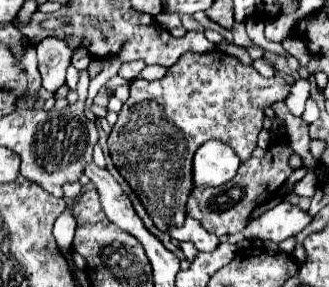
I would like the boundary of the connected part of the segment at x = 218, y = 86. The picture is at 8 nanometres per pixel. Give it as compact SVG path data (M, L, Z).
M213 50L213 52L187 52L177 60L173 68L169 68L167 76L161 80L135 80L131 84L131 96L123 104L119 112L119 120L109 134L109 154L119 170L119 174L127 180L133 192L139 196L145 206L149 218L161 232L169 232L169 228L177 228L185 222L185 204L189 200L189 192L195 188L193 184L193 156L197 148L211 140L223 140L241 156L241 160L249 160L251 152L257 146L257 136L263 130L263 110L279 100L285 100L289 94L289 84L283 76L263 78L253 66L243 66L237 58Z

